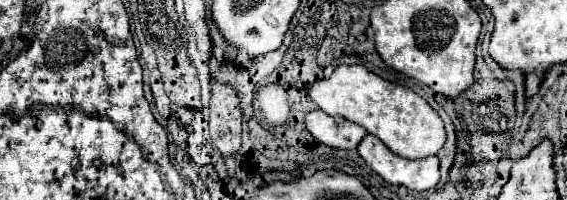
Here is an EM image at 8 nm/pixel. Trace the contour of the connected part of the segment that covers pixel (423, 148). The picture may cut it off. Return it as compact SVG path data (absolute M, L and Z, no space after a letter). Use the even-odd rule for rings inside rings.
M358 64L338 66L330 78L318 80L310 88L310 98L324 112L328 112L332 116L344 116L344 118L360 124L362 128L366 128L368 134L378 136L394 154L398 154L402 158L422 160L424 156L436 156L442 150L442 146L446 144L446 130L444 130L442 118L422 96L418 96L412 88L406 88L406 86L400 86L400 84L394 84L394 82L388 82L388 80L376 76L374 72L366 70L364 66L358 66Z

